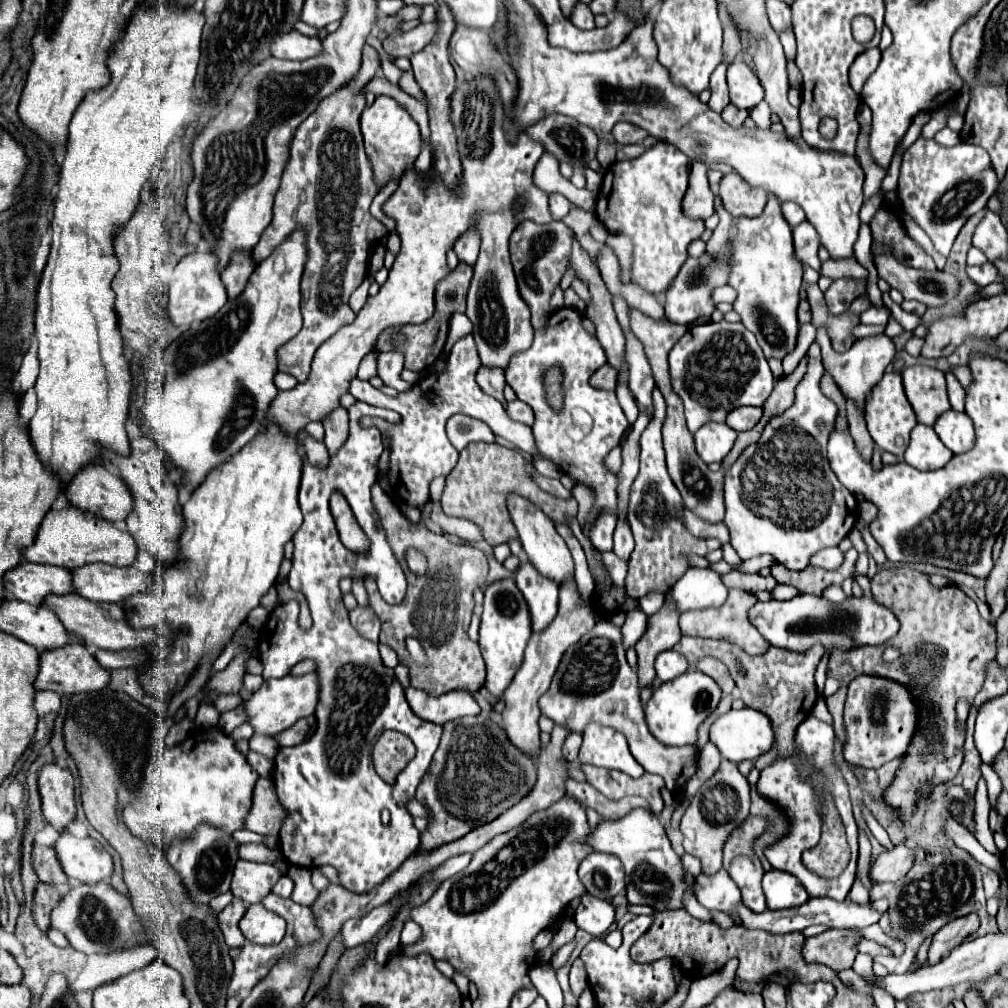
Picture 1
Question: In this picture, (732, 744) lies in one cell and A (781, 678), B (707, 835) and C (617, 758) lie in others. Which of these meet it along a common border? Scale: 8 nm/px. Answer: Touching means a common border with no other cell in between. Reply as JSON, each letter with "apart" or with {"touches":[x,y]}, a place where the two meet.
{"A":{"touches":[771,727]},"B":{"touches":[729,760]},"C":"apart"}

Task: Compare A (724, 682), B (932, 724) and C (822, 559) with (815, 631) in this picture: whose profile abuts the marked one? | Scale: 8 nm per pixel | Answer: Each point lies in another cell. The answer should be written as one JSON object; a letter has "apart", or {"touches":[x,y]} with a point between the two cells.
{"A":"apart","B":{"touches":[886,608]},"C":"apart"}

